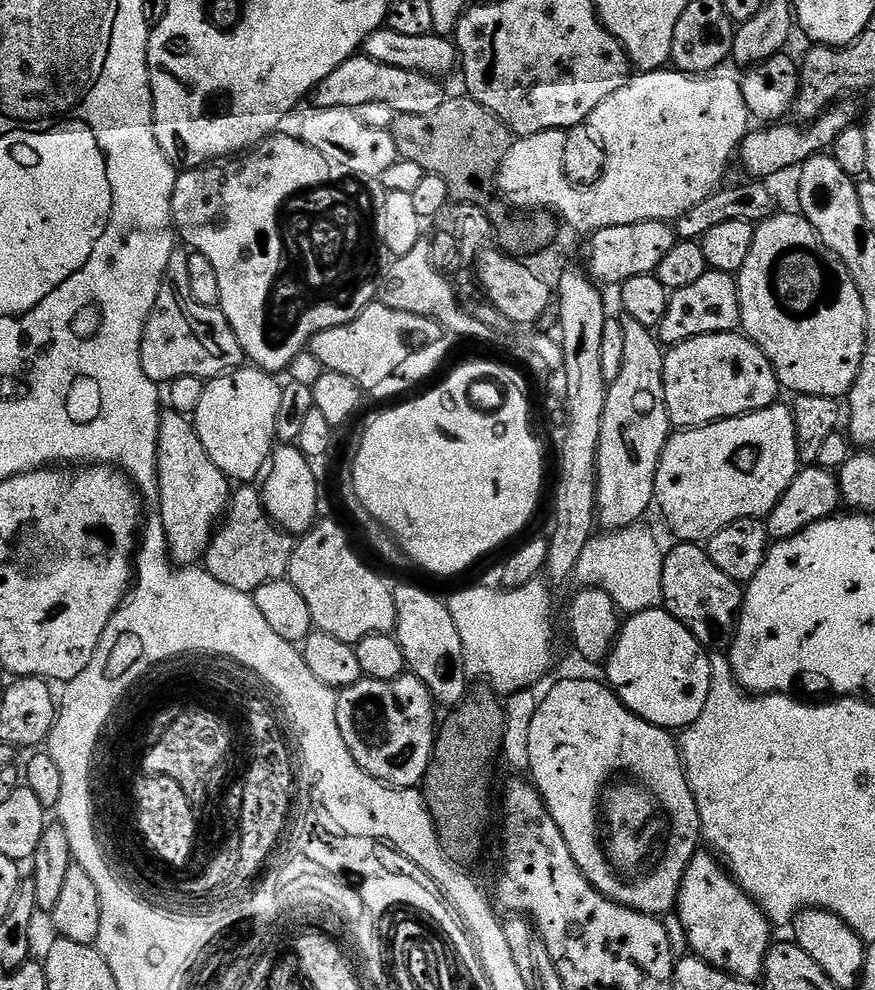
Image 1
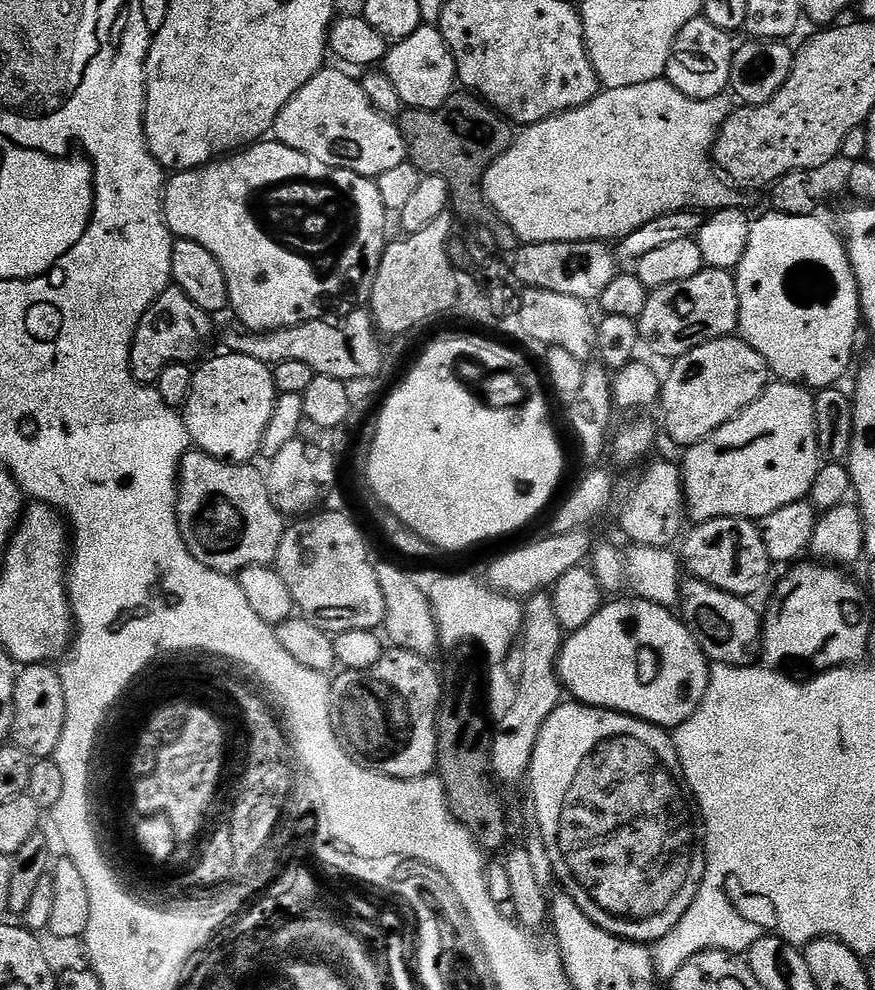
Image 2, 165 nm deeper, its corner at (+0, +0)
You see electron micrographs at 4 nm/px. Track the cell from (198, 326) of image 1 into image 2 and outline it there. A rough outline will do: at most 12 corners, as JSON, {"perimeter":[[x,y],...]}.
{"perimeter":[[168,287],[138,322],[128,363],[152,386],[195,365],[212,320]]}

